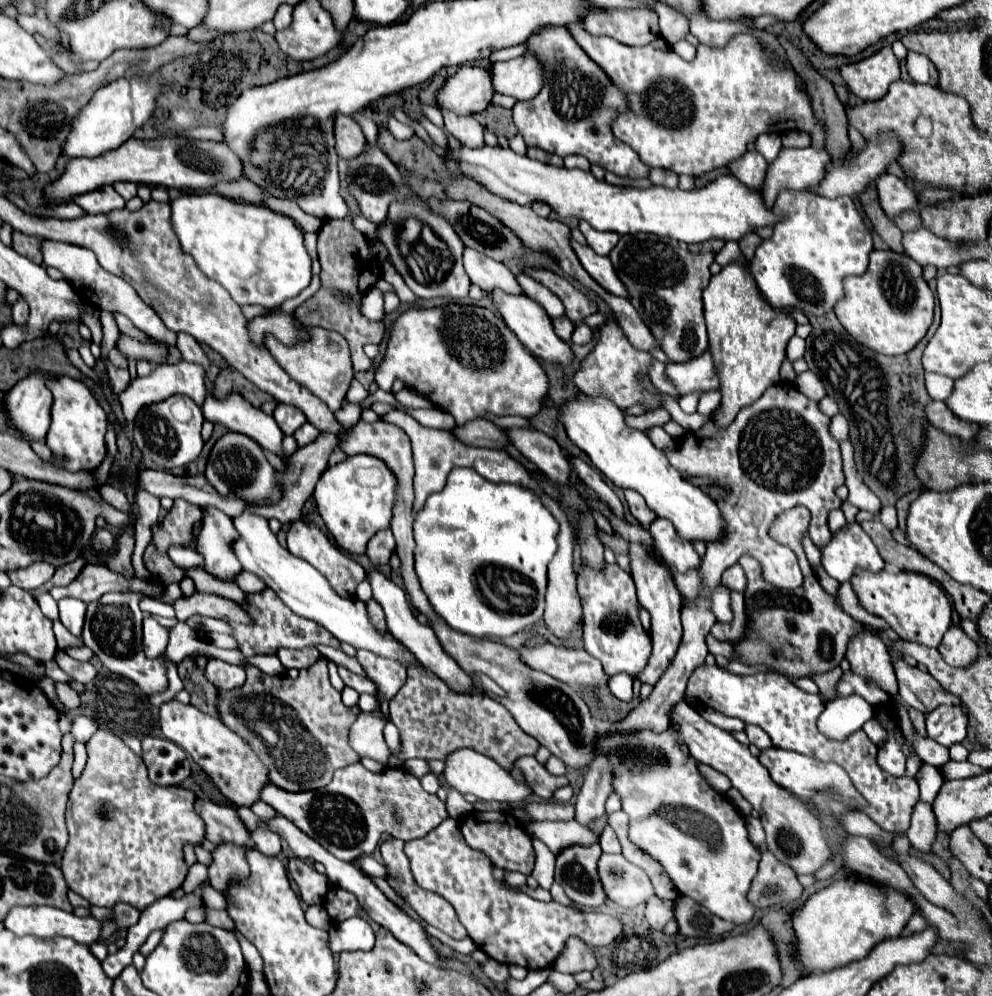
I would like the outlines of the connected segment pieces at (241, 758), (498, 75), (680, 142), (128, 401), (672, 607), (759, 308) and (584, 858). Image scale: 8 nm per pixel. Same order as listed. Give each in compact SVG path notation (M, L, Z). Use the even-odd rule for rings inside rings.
M177 700L163 704L161 730L167 740L179 744L195 760L195 764L209 776L215 788L237 808L251 808L255 802L259 802L261 790L271 784L267 766L259 760L259 756L255 756L255 752L251 752L251 746L247 746L247 742L229 730L219 718L207 716L191 704L181 704Z
M527 52L509 62L493 64L495 92L531 100L543 86L543 64L533 52Z
M581 22L569 24L569 32L575 42L579 42L583 52L587 52L587 56L591 56L591 60L595 60L595 64L607 72L609 80L627 96L627 110L611 122L611 130L613 136L629 144L649 168L701 176L743 156L745 148L753 144L759 134L781 130L803 130L811 136L811 146L815 150L823 150L825 146L825 124L815 118L811 98L805 86L801 86L795 70L769 44L753 34L739 34L731 38L723 50L699 44L697 56L687 62L679 58L663 38L647 46L625 46L613 38L595 38L587 34ZM771 58L777 58L779 64L771 64Z
M181 360L177 364L159 364L149 376L145 376L145 378L137 376L135 380L131 380L129 386L119 394L119 402L123 406L123 416L127 418L127 422L133 422L141 408L145 408L147 404L157 404L157 400L167 400L167 396L175 396L175 394L189 396L191 400L195 400L195 404L201 406L203 398L207 396L203 368L197 364L189 364L185 360Z
M611 524L613 532L617 536L623 536L629 542L629 560L631 560L631 576L633 582L637 586L637 598L641 602L643 608L647 608L647 612L651 614L651 640L653 640L653 652L651 658L647 662L647 666L643 668L643 672L639 672L639 676L635 676L639 682L643 684L657 684L659 676L665 672L665 668L669 666L669 662L673 660L677 648L679 648L679 640L681 640L681 594L675 588L675 582L671 582L671 572L667 572L667 568L663 568L663 564L655 564L655 562L647 562L645 560L645 552L643 552L643 542L653 548L651 554L655 554L655 544L651 544L651 534L647 532L647 528L639 526L639 524L619 524L619 528L615 528L615 524Z
M731 262L727 264L719 274L711 276L709 286L703 290L703 306L705 306L705 320L707 320L707 330L709 330L709 350L713 354L715 368L721 378L721 406L715 414L715 422L723 428L729 426L735 416L739 414L741 408L751 406L769 386L779 382L779 368L785 360L785 346L789 338L795 334L795 320L785 312L777 310L767 300L763 300L763 294L759 292L751 272L749 272L749 262Z
M571 846L557 856L555 880L563 886L571 902L581 908L601 908L607 902L603 892L597 860L601 856L601 846Z

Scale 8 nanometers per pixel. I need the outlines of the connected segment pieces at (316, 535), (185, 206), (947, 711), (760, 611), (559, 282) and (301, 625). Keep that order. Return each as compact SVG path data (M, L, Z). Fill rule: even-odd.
M297 520L297 522L291 524L291 528L289 528L289 532L287 532L287 548L289 548L289 552L291 552L293 556L303 558L303 560L307 560L313 568L317 568L317 570L329 580L329 584L333 586L333 590L335 590L339 596L343 596L343 598L353 598L357 584L365 578L363 566L361 566L359 562L355 562L355 560L353 560L349 554L345 554L343 550L339 550L337 546L333 546L333 544L329 542L329 538L325 536L325 532L323 532L317 524L313 524L313 522L309 522L309 520Z
M215 192L185 194L171 202L171 224L183 252L189 252L199 270L207 278L219 282L239 306L259 304L271 310L283 300L297 296L311 282L311 258L303 246L303 232L289 216L277 214L267 206L235 202Z
M939 706L925 716L927 738L947 748L963 742L967 724L969 716L961 706Z
M795 506L787 512L781 512L777 520L771 524L771 536L783 544L789 546L799 560L799 566L803 570L805 582L797 590L781 590L773 584L767 584L761 576L759 562L745 554L739 558L739 564L745 572L747 586L745 586L745 608L747 608L747 620L751 620L751 632L747 632L747 640L739 640L739 644L733 644L735 654L739 656L741 664L757 666L763 664L771 668L773 672L779 672L783 676L791 678L813 678L815 674L823 674L833 670L841 664L847 652L847 644L857 634L867 632L859 622L855 622L851 616L847 616L837 604L831 594L827 594L821 584L817 582L807 556L801 548L801 536L809 526L809 512L803 506ZM787 620L795 620L795 630L787 626Z
M523 268L523 274L541 282L543 286L547 286L565 306L565 316L577 324L583 322L587 316L597 312L597 304L593 300L589 300L581 290L577 290L571 282L567 282L565 278L553 274L551 270L545 268Z
M265 588L259 594L251 594L249 604L245 604L243 608L253 616L255 624L251 624L251 626L231 624L231 626L235 630L235 638L245 656L275 654L281 646L283 648L305 648L305 646L325 644L325 646L339 648L339 640L335 640L335 636L331 636L323 626L315 624L313 620L301 618L295 612L291 612L291 608L287 608L283 604L283 600L279 600L279 596L275 596L275 592L271 592L271 588Z

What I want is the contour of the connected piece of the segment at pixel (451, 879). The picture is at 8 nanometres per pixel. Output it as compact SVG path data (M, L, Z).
M453 818L441 822L427 836L405 842L405 854L411 862L415 882L423 890L435 892L451 902L477 948L497 962L543 970L553 966L571 936L595 950L611 944L623 932L623 924L615 916L573 910L557 902L539 902L523 892L509 890L503 880L493 878L491 860L465 844L459 822Z

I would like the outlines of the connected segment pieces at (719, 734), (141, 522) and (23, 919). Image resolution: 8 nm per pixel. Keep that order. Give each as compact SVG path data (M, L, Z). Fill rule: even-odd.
M679 702L677 706L673 706L673 710L669 712L669 724L677 726L683 742L687 744L691 756L697 762L707 764L725 774L731 780L733 788L737 788L743 798L759 812L759 818L767 832L767 848L781 862L789 864L797 874L815 874L829 860L831 852L821 830L821 822L801 804L799 798L791 796L791 792L771 780L767 768L755 756L751 756L747 746L739 744L729 732L709 724L687 702Z
M138 490L134 496L138 508L135 520L135 546L132 553L132 564L135 575L140 578L149 578L148 570L143 562L143 552L151 540L151 527L159 520L161 508L160 499L143 490Z
M15 906L5 916L3 926L15 936L67 936L85 946L97 942L101 930L97 918L79 918L53 906Z

